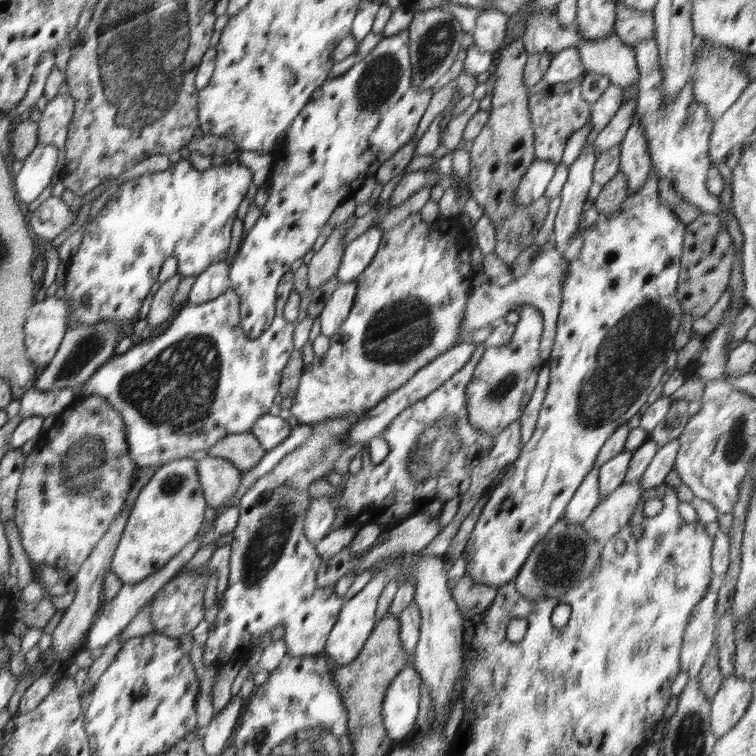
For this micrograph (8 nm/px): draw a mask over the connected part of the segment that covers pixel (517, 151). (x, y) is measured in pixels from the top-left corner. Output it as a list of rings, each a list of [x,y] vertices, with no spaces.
[[[521,38],[501,48],[496,56],[492,69],[495,83],[491,94],[490,117],[470,148],[471,163],[467,186],[473,199],[481,206],[483,214],[495,226],[496,256],[510,265],[535,242],[534,238],[546,220],[550,200],[547,200],[544,194],[532,204],[516,206],[513,202],[513,194],[519,180],[522,180],[522,176],[535,159],[534,129],[528,111],[530,93],[523,83],[528,53]]]

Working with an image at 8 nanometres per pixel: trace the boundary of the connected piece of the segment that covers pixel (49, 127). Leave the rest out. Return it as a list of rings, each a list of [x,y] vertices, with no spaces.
[[[63,93],[49,100],[41,112],[37,125],[37,139],[39,144],[64,146],[67,137],[67,128],[74,116],[74,99],[72,95]]]

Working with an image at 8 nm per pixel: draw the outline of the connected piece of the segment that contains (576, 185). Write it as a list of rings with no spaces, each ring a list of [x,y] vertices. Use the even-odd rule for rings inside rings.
[[[590,141],[578,154],[578,158],[565,169],[565,180],[561,187],[561,203],[552,235],[555,247],[560,254],[568,248],[572,234],[579,228],[580,214],[584,210],[589,188],[593,183],[592,173],[596,157],[593,141]]]

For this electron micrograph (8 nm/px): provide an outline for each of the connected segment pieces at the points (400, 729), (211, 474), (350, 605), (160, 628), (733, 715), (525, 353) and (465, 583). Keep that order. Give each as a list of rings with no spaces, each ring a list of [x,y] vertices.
[[[406,666],[397,672],[388,685],[381,713],[394,747],[403,742],[417,726],[422,683],[419,672],[412,666]]]
[[[214,457],[196,462],[196,471],[210,512],[234,497],[243,474],[243,471],[235,468],[234,464]]]
[[[401,557],[396,559],[395,566],[389,570],[381,570],[376,576],[372,577],[372,581],[369,581],[361,592],[358,592],[356,596],[352,596],[350,601],[346,601],[343,604],[340,614],[328,635],[324,650],[326,656],[334,660],[334,664],[339,664],[340,666],[350,664],[360,654],[366,639],[375,629],[375,624],[377,623],[375,612],[377,611],[378,599],[384,592],[385,586],[397,579],[397,570],[400,563]]]
[[[202,569],[198,575],[182,573],[170,580],[153,598],[151,620],[154,625],[154,632],[178,639],[182,634],[190,633],[196,625],[204,619],[205,605],[204,592],[208,584],[210,571]]]
[[[735,675],[722,681],[718,692],[711,700],[709,721],[712,735],[718,739],[739,723],[739,719],[747,711],[752,693],[751,681]]]
[[[524,304],[519,316],[510,342],[505,347],[490,347],[484,351],[465,390],[468,422],[494,437],[512,421],[519,420],[524,407],[531,399],[538,373],[544,365],[544,361],[539,357],[543,331],[541,312],[529,304]]]
[[[469,574],[460,578],[460,582],[454,586],[451,592],[452,599],[458,605],[460,617],[463,620],[475,617],[477,620],[480,614],[496,599],[497,588],[476,584]]]

